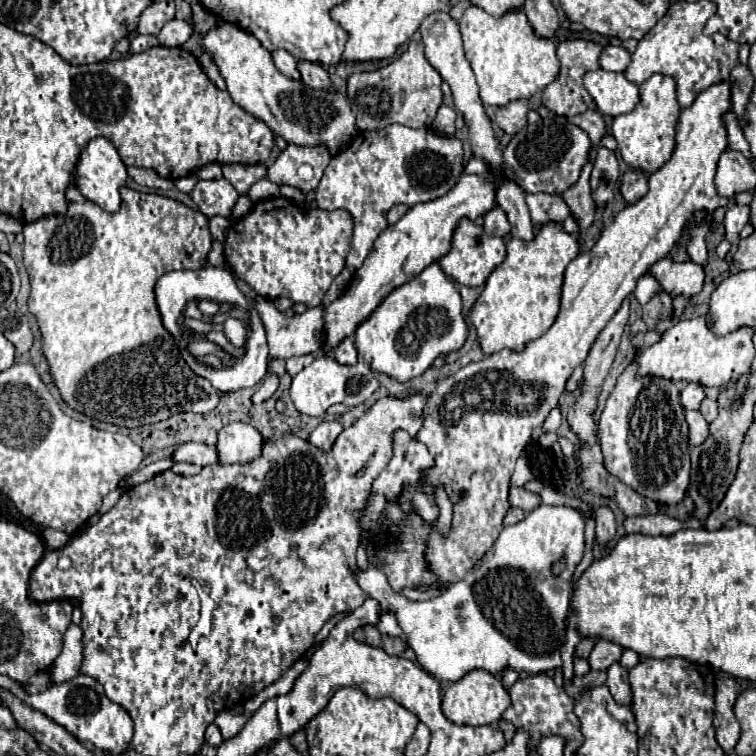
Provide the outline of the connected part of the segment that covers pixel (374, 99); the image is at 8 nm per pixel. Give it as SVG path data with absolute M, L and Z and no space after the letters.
M412 40L406 52L392 64L378 68L376 72L358 72L348 78L348 100L356 114L356 126L360 130L386 128L392 122L408 128L428 128L442 106L442 76L430 66L424 56L424 44Z

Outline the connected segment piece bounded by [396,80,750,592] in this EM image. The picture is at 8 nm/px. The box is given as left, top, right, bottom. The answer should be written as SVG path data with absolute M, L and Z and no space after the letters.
M730 80L712 84L696 96L692 106L682 110L676 128L676 152L648 178L648 194L618 212L594 248L568 264L560 312L550 330L530 342L524 352L500 350L460 368L442 380L428 396L424 426L416 434L416 440L422 442L434 458L434 466L428 468L424 476L432 488L444 486L454 506L454 518L448 536L442 536L434 526L440 514L434 492L424 494L412 486L404 486L396 498L396 504L400 504L404 512L416 512L434 528L428 536L424 560L428 570L436 576L436 582L430 586L422 584L418 590L426 592L462 580L496 542L504 530L502 520L510 510L510 476L518 456L532 440L532 432L540 428L548 412L556 408L572 370L584 362L592 340L596 340L604 324L616 314L622 300L632 294L638 278L674 248L684 224L692 220L692 212L706 206L708 210L726 208L726 240L732 248L725 260L732 262L738 250L740 230L748 224L750 208L720 196L714 186L718 158L728 146L724 114L732 108L730 88Z

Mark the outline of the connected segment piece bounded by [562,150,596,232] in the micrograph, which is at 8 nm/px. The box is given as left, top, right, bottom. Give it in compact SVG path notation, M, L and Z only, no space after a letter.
M592 150L590 162L582 168L580 180L578 180L572 188L568 188L568 192L562 194L564 202L566 202L568 208L570 208L570 216L576 220L576 224L580 226L582 232L592 226L592 222L594 222L594 212L596 212L594 200L592 200L592 194L590 194L590 184L588 184L594 156L596 156L596 152Z

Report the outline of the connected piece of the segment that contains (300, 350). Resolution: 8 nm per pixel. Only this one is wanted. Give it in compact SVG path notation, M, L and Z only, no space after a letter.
M258 298L256 310L260 312L262 324L266 328L268 346L270 346L270 358L284 358L284 360L288 360L292 356L306 356L306 354L316 354L318 350L322 350L324 340L326 340L326 332L324 332L326 306L324 304L320 304L316 308L308 308L304 314L296 314L296 316L288 318L282 312L278 312L270 300Z

